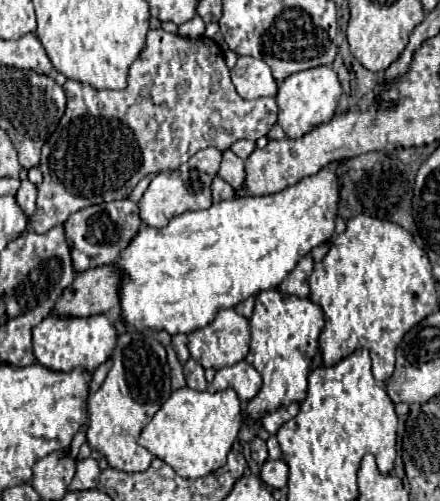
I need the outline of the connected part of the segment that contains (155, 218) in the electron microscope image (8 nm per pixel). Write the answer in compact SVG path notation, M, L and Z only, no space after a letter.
M175 170L175 172L163 172L163 174L157 174L149 188L145 190L143 198L139 200L139 212L141 212L141 220L147 224L147 226L153 226L153 228L163 228L169 224L171 218L183 214L183 212L189 212L189 210L203 210L203 208L209 208L211 206L211 190L205 182L201 182L199 188L191 188L187 178L183 176L181 170Z

